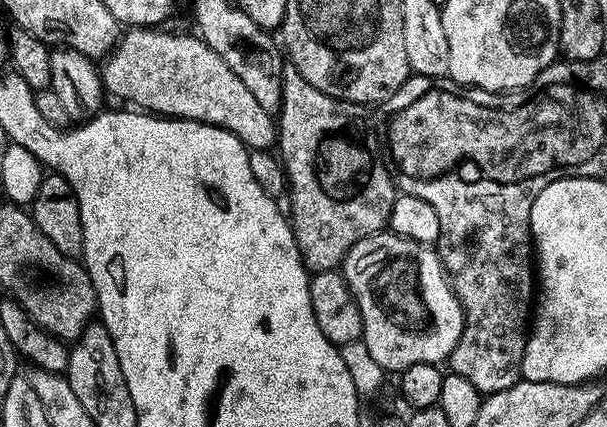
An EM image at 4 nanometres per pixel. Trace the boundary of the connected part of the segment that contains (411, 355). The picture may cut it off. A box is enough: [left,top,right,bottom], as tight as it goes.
[340,231,466,371]

